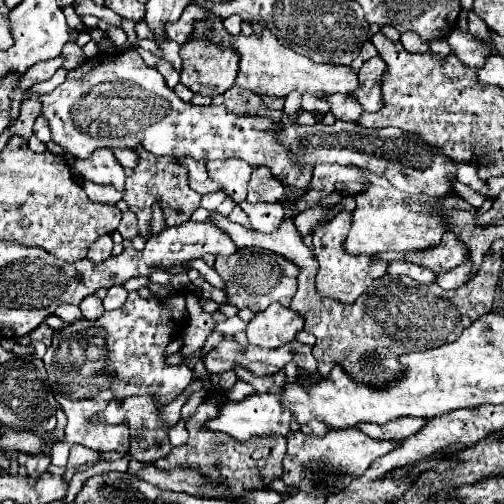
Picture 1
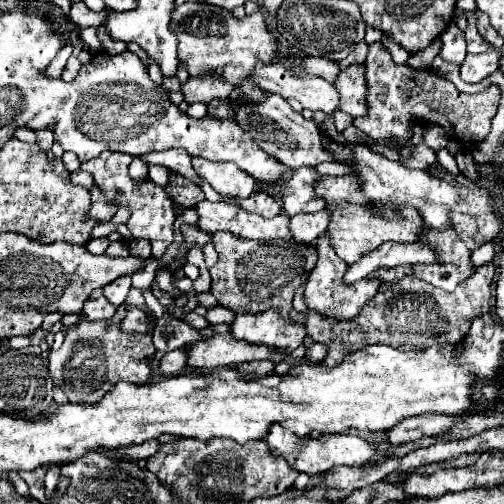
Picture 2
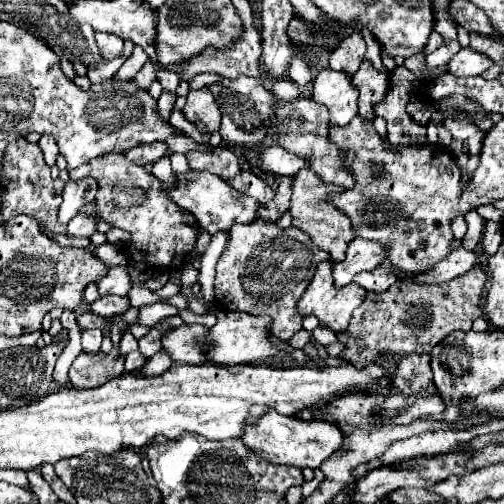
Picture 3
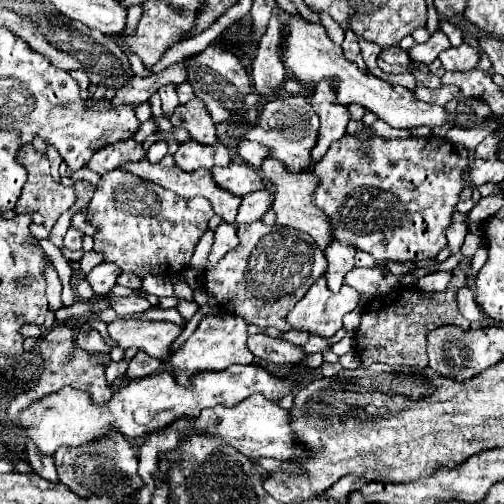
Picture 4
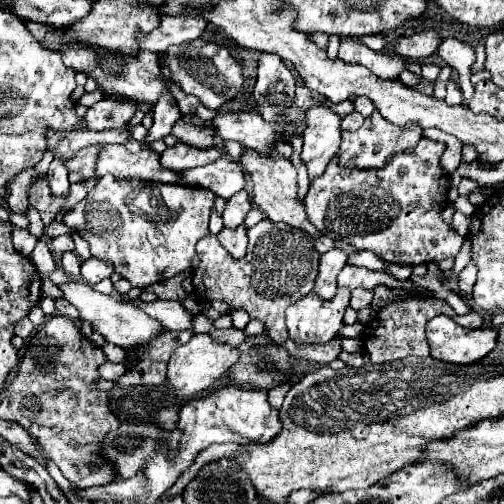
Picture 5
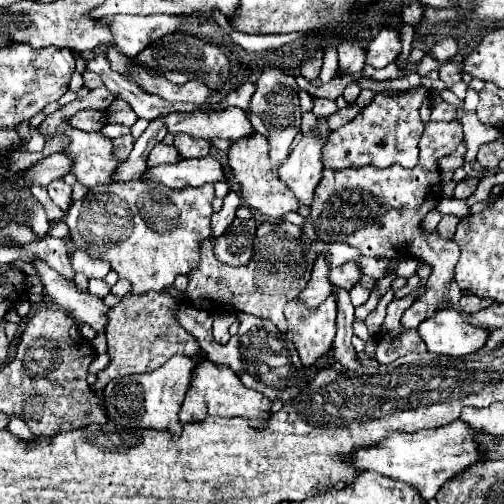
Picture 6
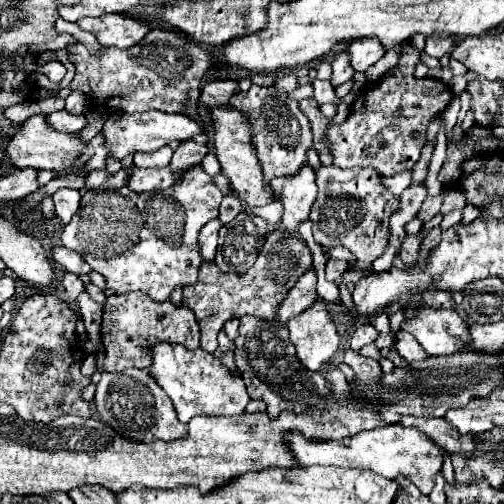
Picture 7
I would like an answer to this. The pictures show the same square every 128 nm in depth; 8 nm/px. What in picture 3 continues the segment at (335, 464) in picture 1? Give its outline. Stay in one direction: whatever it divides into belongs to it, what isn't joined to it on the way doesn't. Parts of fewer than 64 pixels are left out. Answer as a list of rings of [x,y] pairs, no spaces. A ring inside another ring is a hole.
[[[266,412],[258,424],[248,424],[244,430],[242,442],[254,450],[258,456],[264,456],[264,460],[272,464],[288,464],[296,468],[318,468],[326,458],[330,458],[334,452],[344,448],[344,436],[338,430],[338,426],[328,422],[302,422],[300,418],[280,416],[278,412]]]

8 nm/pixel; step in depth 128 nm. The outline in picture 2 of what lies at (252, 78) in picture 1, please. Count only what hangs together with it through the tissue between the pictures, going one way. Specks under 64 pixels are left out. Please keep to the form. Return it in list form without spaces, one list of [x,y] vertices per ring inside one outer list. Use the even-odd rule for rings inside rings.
[[[182,4],[172,12],[170,28],[172,32],[178,28],[178,58],[188,66],[190,76],[214,72],[240,86],[252,76],[258,62],[272,64],[280,56],[276,38],[268,30],[266,16],[260,12],[236,20],[228,10],[220,10],[218,6]],[[302,58],[300,60],[300,68],[306,72],[306,74],[312,74],[312,76],[320,76],[324,78],[326,82],[334,84],[336,76],[340,74],[340,68],[336,62],[330,62],[330,60],[324,60],[324,58]]]

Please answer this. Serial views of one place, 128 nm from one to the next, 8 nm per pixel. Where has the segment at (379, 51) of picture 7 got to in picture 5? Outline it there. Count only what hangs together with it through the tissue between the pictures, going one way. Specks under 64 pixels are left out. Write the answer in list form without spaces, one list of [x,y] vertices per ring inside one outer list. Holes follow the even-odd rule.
[[[434,30],[416,32],[412,36],[400,36],[394,42],[394,52],[404,60],[422,60],[432,56],[442,42],[442,36]]]

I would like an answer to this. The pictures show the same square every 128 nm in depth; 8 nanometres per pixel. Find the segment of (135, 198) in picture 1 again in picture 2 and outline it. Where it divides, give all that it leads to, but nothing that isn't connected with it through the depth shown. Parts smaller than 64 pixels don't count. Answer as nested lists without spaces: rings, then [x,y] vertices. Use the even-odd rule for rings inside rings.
[[[170,172],[170,182],[168,182],[168,186],[164,190],[172,198],[172,202],[178,206],[176,216],[180,216],[182,210],[194,208],[196,202],[202,202],[205,199],[201,187],[186,180],[184,176],[180,176],[176,172]]]

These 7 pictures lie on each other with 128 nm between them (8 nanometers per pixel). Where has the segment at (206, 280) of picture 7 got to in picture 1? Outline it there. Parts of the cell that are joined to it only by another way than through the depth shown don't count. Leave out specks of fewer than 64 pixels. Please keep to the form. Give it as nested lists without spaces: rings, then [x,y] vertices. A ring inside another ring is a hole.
[[[236,252],[234,256],[216,256],[214,264],[216,272],[222,276],[222,280],[228,284],[228,302],[238,308],[250,308],[252,312],[266,310],[272,302],[280,302],[284,306],[290,306],[290,300],[296,294],[298,288],[298,268],[288,264],[288,260],[280,256],[272,256],[272,252]]]

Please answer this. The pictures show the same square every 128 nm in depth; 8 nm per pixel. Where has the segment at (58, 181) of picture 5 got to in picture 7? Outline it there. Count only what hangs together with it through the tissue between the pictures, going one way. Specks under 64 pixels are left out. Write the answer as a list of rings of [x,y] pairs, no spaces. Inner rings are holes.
[[[60,188],[58,192],[52,194],[54,206],[56,206],[56,216],[68,224],[68,220],[74,216],[74,212],[80,206],[80,192],[72,188]]]

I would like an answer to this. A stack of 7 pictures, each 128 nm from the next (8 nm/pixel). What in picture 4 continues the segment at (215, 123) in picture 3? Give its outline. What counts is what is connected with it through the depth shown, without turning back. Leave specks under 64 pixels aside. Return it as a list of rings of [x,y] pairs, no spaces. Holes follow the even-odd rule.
[[[194,98],[186,104],[176,106],[174,114],[170,116],[172,126],[184,128],[190,132],[190,138],[200,144],[214,144],[216,142],[216,128],[214,122],[200,98]]]

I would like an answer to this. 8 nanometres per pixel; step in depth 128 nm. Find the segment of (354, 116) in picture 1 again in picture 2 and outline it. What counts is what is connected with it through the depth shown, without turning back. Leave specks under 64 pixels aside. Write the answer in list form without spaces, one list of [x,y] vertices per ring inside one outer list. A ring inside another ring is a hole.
[[[258,62],[250,82],[266,92],[280,94],[282,98],[296,98],[304,108],[310,108],[314,112],[322,110],[334,114],[338,110],[340,96],[332,84],[320,80],[318,76],[308,76],[304,72],[296,76],[280,62],[268,66]]]

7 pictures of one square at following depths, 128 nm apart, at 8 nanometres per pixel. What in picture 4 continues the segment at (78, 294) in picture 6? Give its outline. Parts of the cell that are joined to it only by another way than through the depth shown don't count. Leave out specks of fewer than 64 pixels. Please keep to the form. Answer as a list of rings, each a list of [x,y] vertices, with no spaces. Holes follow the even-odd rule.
[[[134,318],[108,324],[108,334],[120,348],[126,350],[126,348],[136,346],[138,350],[144,350],[150,356],[156,356],[160,360],[168,360],[172,356],[172,344],[174,344],[176,336],[180,336],[182,330],[184,330],[184,326],[176,326],[172,322],[142,322],[142,320],[134,320]]]

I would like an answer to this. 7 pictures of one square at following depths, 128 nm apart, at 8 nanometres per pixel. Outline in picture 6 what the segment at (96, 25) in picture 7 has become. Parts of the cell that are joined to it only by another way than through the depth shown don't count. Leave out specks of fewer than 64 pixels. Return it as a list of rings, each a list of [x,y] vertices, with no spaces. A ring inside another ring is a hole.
[[[156,14],[156,16],[108,16],[102,18],[104,24],[112,28],[114,46],[126,56],[138,56],[148,44],[160,40],[168,34],[182,32],[182,22],[178,16]]]

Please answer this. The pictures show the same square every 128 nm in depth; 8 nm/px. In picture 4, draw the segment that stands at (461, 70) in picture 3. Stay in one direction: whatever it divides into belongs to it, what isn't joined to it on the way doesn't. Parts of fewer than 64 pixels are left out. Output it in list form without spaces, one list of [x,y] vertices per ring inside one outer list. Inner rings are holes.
[[[460,44],[458,48],[452,46],[450,50],[444,50],[438,58],[446,70],[472,70],[480,62],[480,52],[468,44]]]

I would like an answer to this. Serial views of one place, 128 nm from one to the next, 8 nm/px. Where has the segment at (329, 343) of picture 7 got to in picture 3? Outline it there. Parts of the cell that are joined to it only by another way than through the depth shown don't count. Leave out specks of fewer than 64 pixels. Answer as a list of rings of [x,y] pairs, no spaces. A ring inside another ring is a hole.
[[[324,260],[316,266],[316,274],[298,300],[298,312],[302,316],[314,314],[334,332],[344,332],[350,324],[352,312],[366,298],[366,290],[358,284],[336,288],[332,278],[334,260]]]

